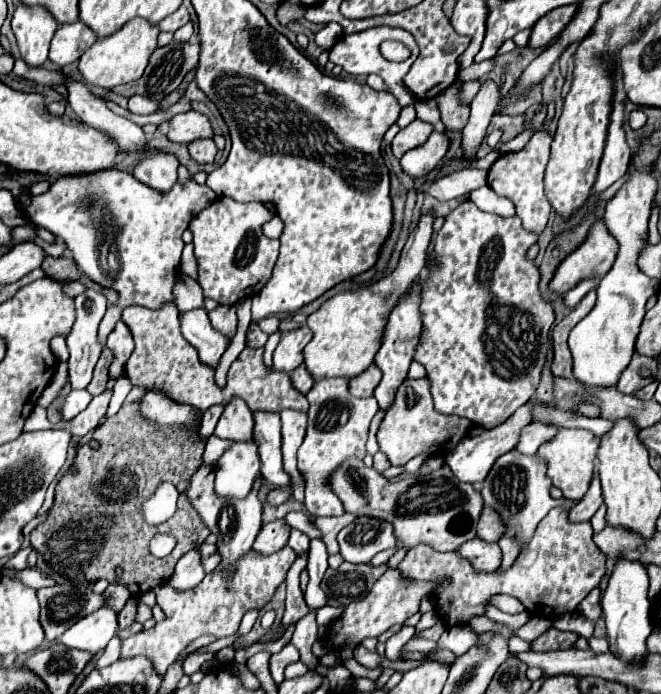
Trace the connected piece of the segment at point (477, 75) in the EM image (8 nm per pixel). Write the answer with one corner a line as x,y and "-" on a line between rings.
485,60
480,63
473,63
469,68
461,69
459,71
459,77
463,82
470,80
480,80
481,77
485,77
491,71
493,71
495,64
492,60

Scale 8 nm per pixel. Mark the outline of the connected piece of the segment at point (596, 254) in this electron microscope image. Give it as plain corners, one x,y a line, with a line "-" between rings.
595,222
589,238
559,264
549,290
555,294
565,294
583,278
589,278
593,274
607,274
615,262
617,252
619,242
615,242
603,222

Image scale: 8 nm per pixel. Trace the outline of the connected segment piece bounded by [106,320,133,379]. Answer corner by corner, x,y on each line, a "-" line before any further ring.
119,320
113,328
113,332
109,334
106,346
115,352
115,360
109,366
108,372
110,378
118,378
123,372
123,365
126,363
127,358
133,352
133,338
129,328
125,326
125,322

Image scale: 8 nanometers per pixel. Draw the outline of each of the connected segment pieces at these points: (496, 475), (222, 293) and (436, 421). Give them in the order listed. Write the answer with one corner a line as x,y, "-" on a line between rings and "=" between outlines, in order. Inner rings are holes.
511,450
507,454
503,454
491,468
491,472
487,474
485,482
483,482
483,500
485,506
491,506
493,510
497,510
507,526
507,534
505,536
517,536
523,540
523,546
527,546
527,542
531,540
537,524
549,514
551,508
561,506
563,508
571,508
578,502
570,501
565,498
561,500
553,500
549,496
551,490
551,480
545,474
547,470
547,462
539,456
525,456
519,454
517,450
=
223,196
191,220
189,230
193,232
199,284
205,298
215,300
217,304
235,306
237,302
259,294
271,278
279,254
279,240
267,238
261,230
261,226
271,218
273,214
263,204
239,204
-
215,228
221,230
215,232
=
407,378
399,386
393,406
385,414
385,418
379,426
377,442
381,446
381,452
389,458
389,462
393,466
401,466
401,464
407,464
413,456
417,456
421,452
443,456
449,446
455,448
459,444
459,440
463,436
467,436
471,426
473,424
467,418
439,414
433,408
433,398
431,398
431,392
429,392
427,378
421,378
421,380
409,380

